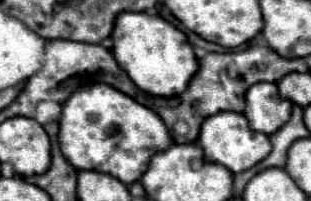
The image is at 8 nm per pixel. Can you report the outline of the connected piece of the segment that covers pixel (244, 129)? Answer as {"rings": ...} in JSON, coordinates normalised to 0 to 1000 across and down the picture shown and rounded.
{"rings":[[[707,557],[707,567],[688,567],[682,587],[662,587],[656,617],[650,617],[643,677],[637,677],[637,716],[656,746],[656,796],[662,806],[714,816],[752,866],[823,826],[875,746],[875,716],[868,716],[855,667],[810,657],[785,567],[746,567],[746,557]]]}

